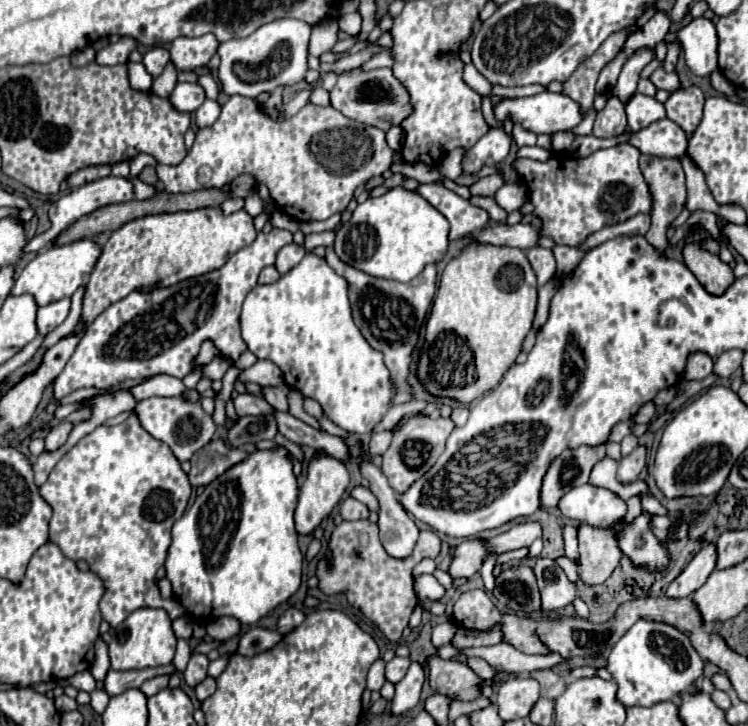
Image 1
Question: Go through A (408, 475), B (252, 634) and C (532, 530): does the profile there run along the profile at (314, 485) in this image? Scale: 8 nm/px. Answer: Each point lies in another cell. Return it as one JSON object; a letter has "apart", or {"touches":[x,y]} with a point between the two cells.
{"A":"apart","B":"apart","C":"apart"}

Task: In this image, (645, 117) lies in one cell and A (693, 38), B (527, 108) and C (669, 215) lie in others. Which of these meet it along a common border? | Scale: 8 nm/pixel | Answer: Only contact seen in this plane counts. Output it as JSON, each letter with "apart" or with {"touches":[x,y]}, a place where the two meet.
{"A":"apart","B":"apart","C":"apart"}

